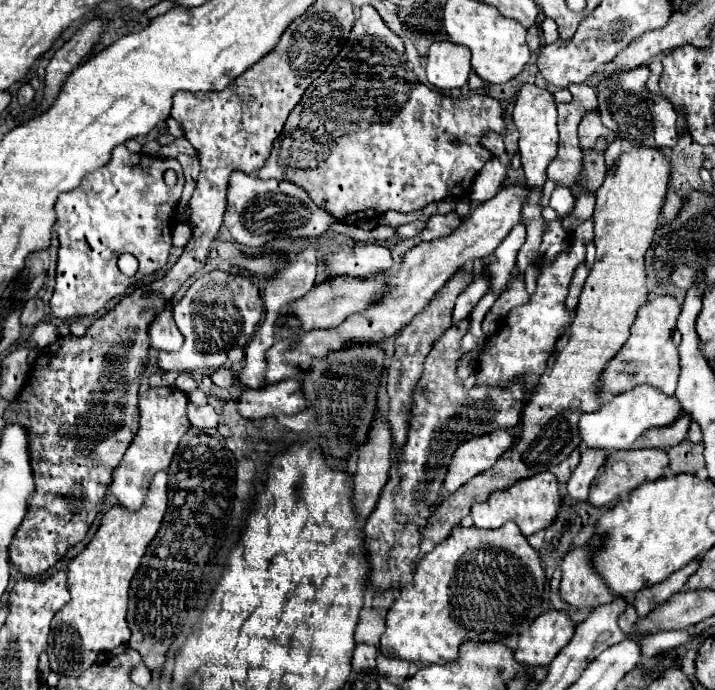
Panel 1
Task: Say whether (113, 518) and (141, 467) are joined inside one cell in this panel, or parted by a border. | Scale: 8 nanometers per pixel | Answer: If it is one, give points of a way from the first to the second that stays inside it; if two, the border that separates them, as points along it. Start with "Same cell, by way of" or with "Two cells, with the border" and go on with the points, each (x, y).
Two cells, with the border (115, 504), (128, 511), (137, 511), (146, 500), (151, 480), (160, 471), (167, 472)

